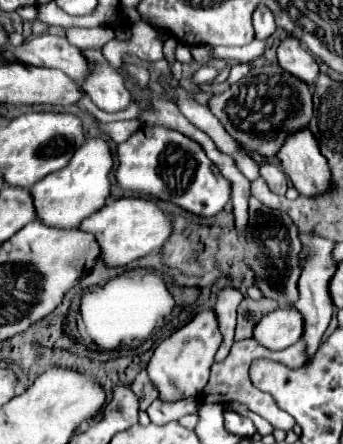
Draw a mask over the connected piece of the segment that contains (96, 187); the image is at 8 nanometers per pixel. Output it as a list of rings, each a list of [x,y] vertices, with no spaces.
[[[102,138],[86,140],[86,144],[78,148],[78,152],[72,156],[66,168],[52,172],[50,176],[42,178],[38,184],[30,188],[38,220],[52,228],[78,228],[84,218],[98,212],[110,198],[112,168],[114,158],[108,142]]]

